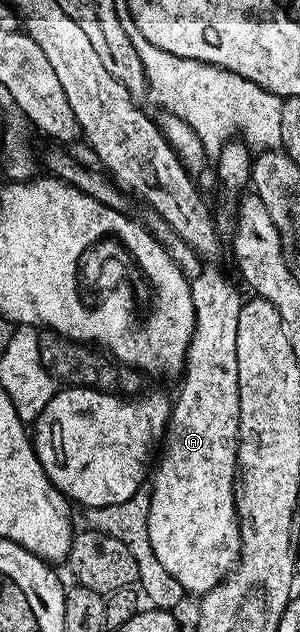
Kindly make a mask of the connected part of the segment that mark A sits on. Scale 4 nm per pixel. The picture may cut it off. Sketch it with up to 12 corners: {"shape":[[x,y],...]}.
{"shape":[[220,271],[150,479],[148,544],[202,597],[240,560],[238,313]]}

